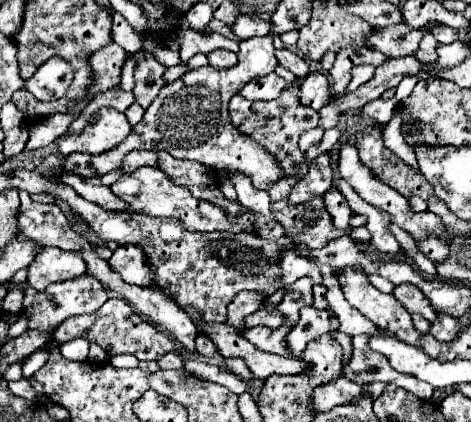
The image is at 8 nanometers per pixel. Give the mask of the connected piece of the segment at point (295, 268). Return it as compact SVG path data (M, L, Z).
M284 251L284 255L280 255L280 267L284 285L290 285L300 277L310 277L314 285L321 284L322 277L318 267L294 251Z

